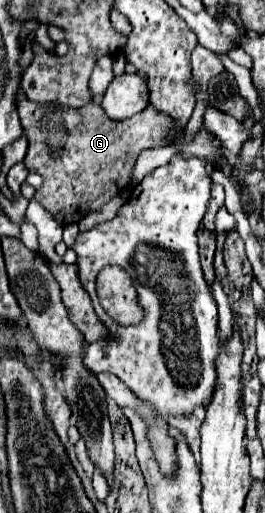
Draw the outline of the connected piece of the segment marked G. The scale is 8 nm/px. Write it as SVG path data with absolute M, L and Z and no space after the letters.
M19 100L17 108L21 126L29 140L29 150L23 162L31 172L37 172L45 178L43 186L35 192L35 200L45 206L61 226L77 224L87 216L87 212L99 210L113 196L117 196L119 190L131 186L131 164L137 162L137 156L147 148L167 146L169 138L175 132L175 120L169 118L169 114L159 112L153 104L147 104L145 110L127 120L111 120L105 116L99 104L89 104L81 110L69 110L61 106L41 106L31 100Z

